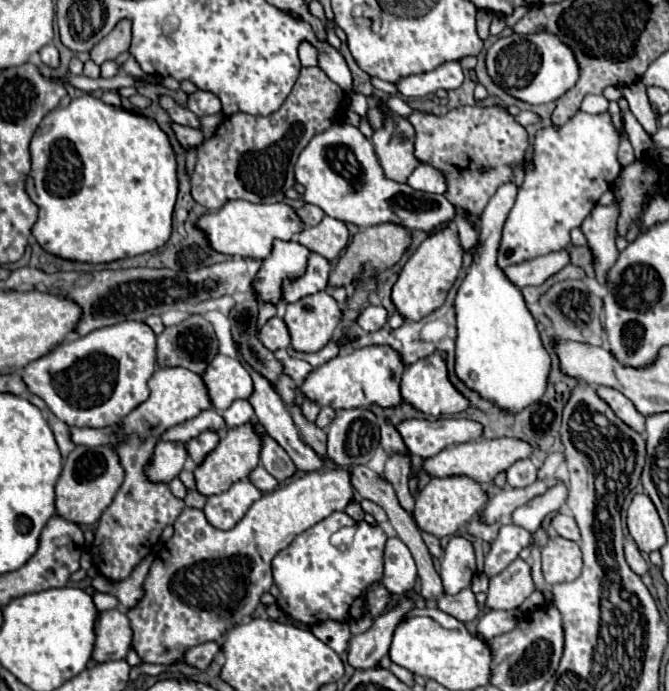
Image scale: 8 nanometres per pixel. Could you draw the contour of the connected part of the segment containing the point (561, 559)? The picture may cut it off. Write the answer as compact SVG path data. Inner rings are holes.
M549 532L549 542L541 548L541 560L543 560L543 576L547 584L557 582L571 582L581 572L581 550L577 542L563 540L561 536L555 536Z

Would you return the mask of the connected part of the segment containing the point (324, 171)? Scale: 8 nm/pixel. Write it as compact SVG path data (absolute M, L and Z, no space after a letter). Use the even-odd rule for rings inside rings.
M339 120L331 128L315 134L301 150L295 164L295 180L305 188L303 200L319 206L327 216L367 228L381 222L403 224L409 230L435 230L453 220L455 208L441 194L417 192L409 184L383 180L371 142L359 128Z

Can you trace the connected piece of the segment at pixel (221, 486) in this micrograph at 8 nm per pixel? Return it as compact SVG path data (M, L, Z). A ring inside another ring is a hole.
M247 422L237 428L229 428L221 438L219 448L215 448L215 452L211 452L211 456L207 456L207 460L193 470L197 480L197 490L203 496L213 496L225 492L231 484L249 478L249 474L257 468L261 460L261 448L263 448L263 434L255 430L253 422Z

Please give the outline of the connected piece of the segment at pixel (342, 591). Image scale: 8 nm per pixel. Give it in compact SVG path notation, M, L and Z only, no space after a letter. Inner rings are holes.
M333 512L317 526L299 534L273 558L275 584L271 594L285 614L307 626L323 618L357 620L361 618L361 608L353 606L355 600L365 594L371 582L381 582L383 578L385 540L387 536L379 526L369 526L367 522L358 526L345 512Z

